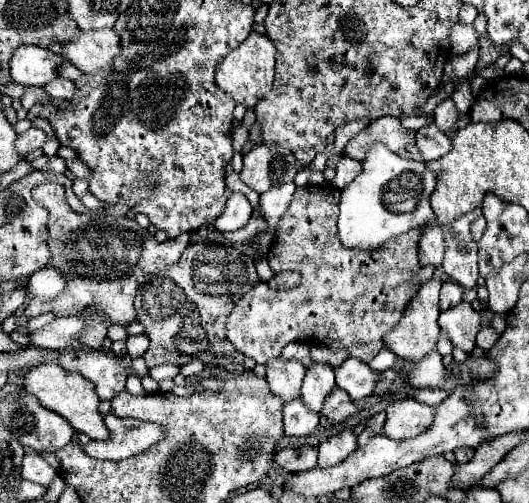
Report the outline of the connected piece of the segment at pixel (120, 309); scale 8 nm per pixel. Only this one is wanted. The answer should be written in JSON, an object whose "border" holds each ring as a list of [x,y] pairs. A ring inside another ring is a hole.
{"border":[[[46,183],[32,189],[32,197],[42,203],[48,213],[48,229],[50,229],[50,263],[66,273],[68,285],[64,287],[62,295],[52,301],[34,299],[28,303],[24,315],[38,317],[42,313],[56,313],[56,315],[82,315],[86,307],[96,307],[102,317],[94,319],[92,315],[84,313],[86,331],[84,331],[84,345],[90,349],[100,349],[102,341],[106,339],[106,331],[112,323],[128,325],[136,321],[134,313],[134,297],[144,279],[158,271],[174,265],[180,255],[184,253],[188,241],[188,233],[178,235],[176,239],[166,239],[158,243],[148,229],[142,229],[134,219],[88,219],[74,213],[64,199],[64,187],[58,183]]]}

